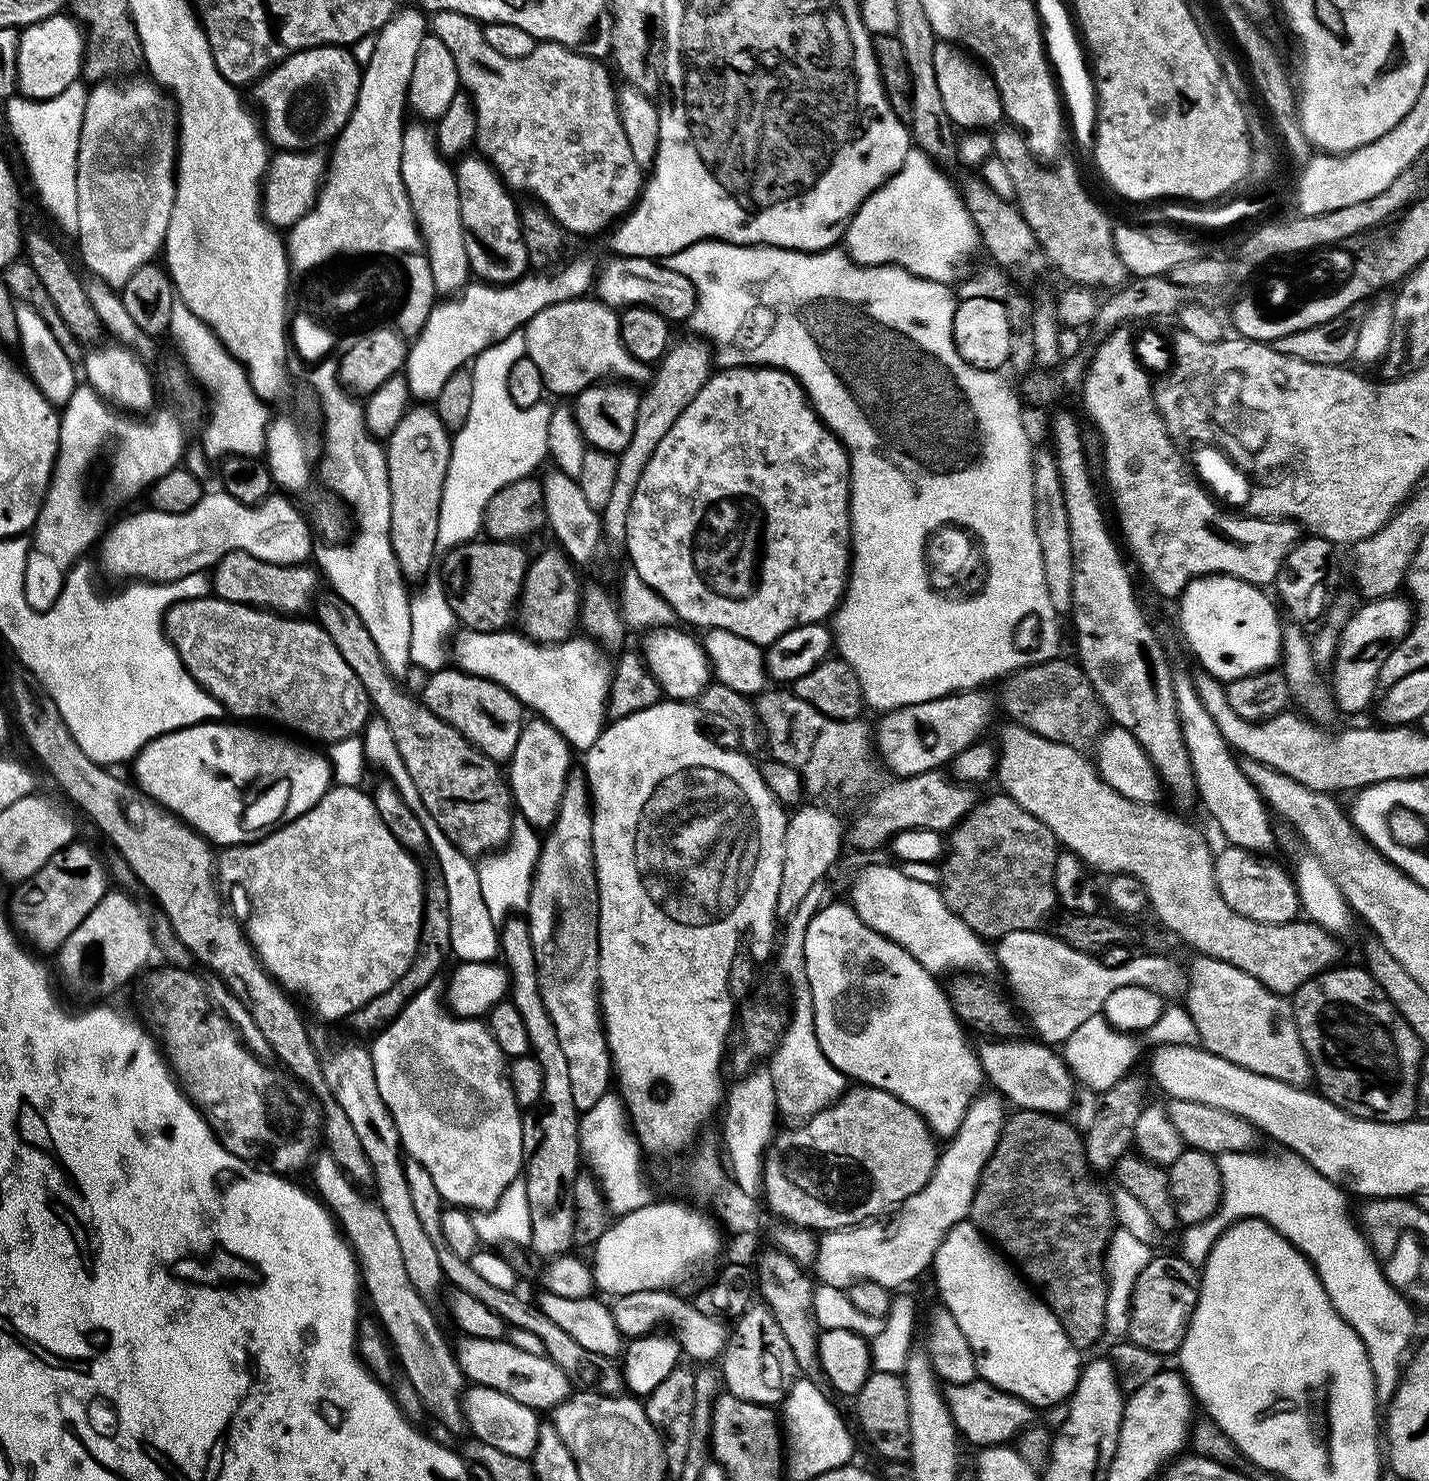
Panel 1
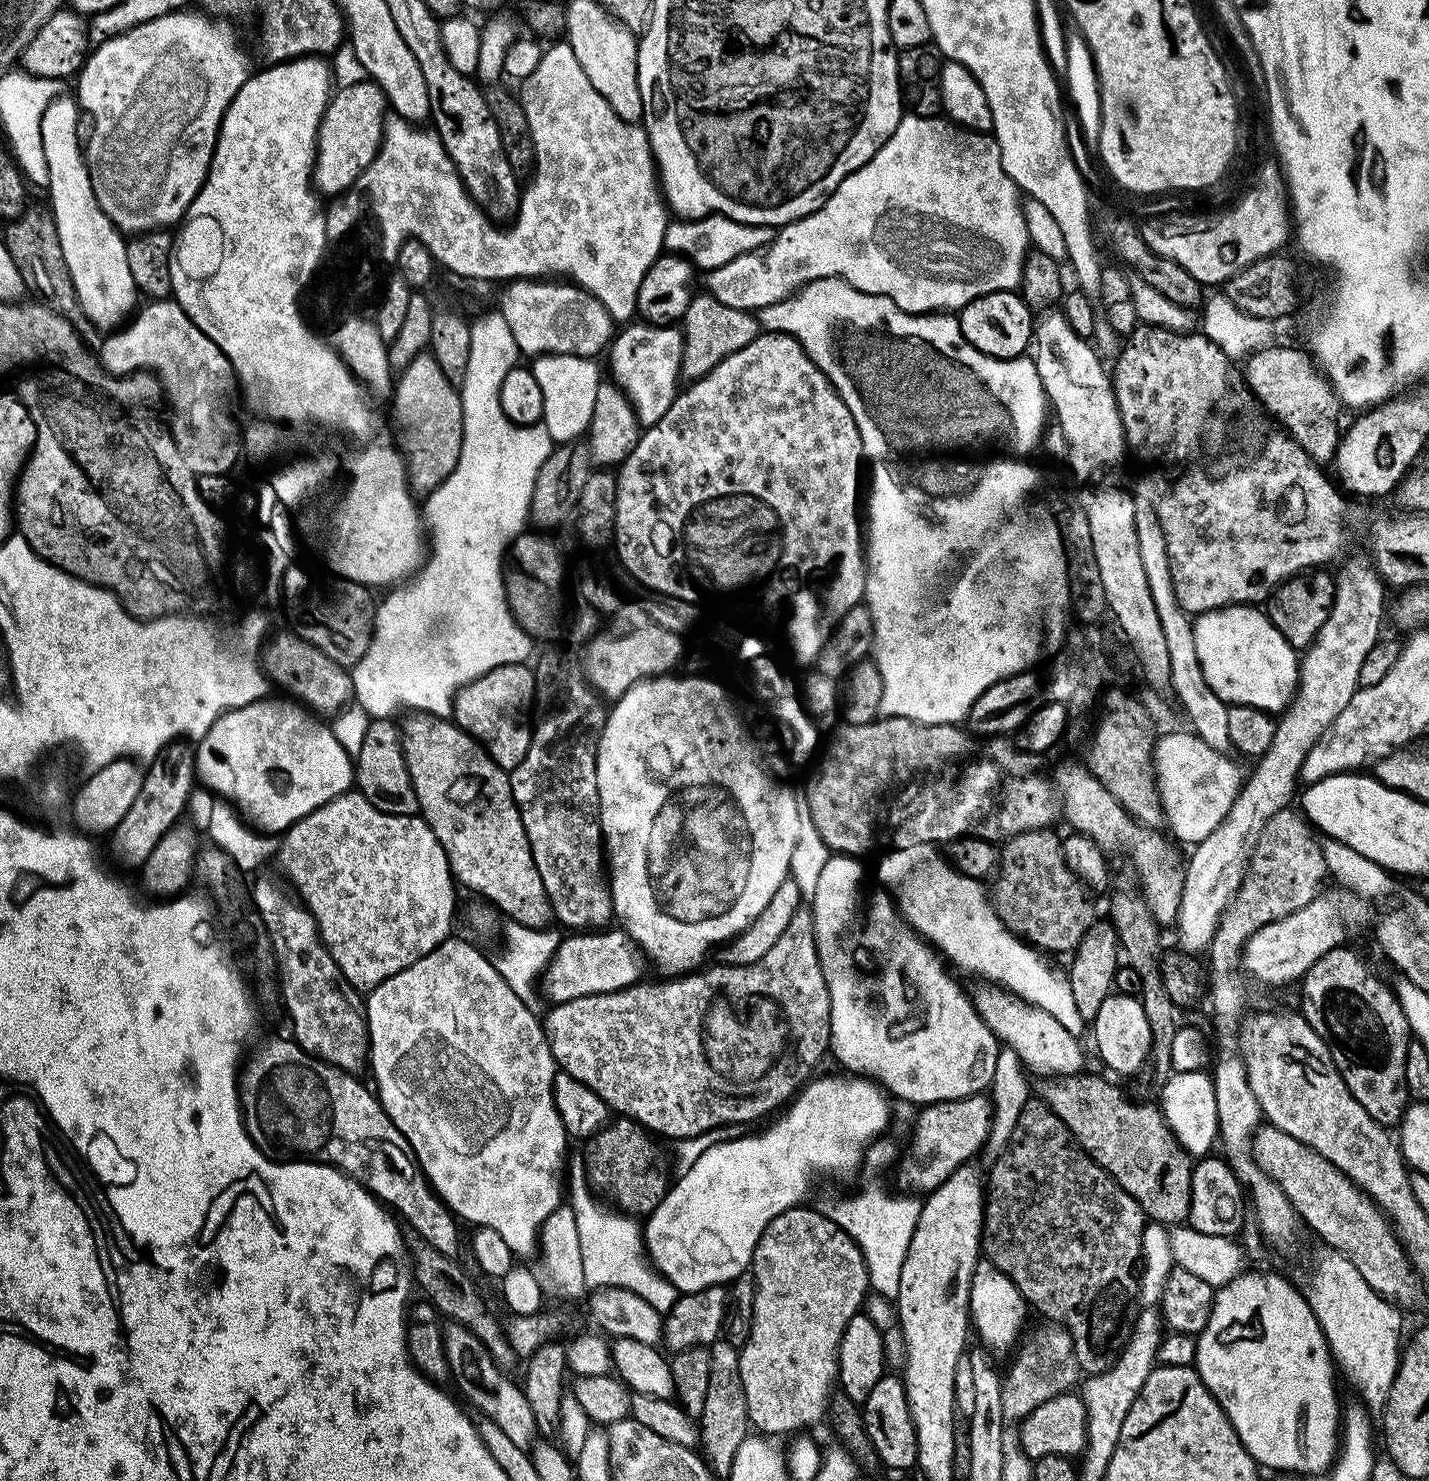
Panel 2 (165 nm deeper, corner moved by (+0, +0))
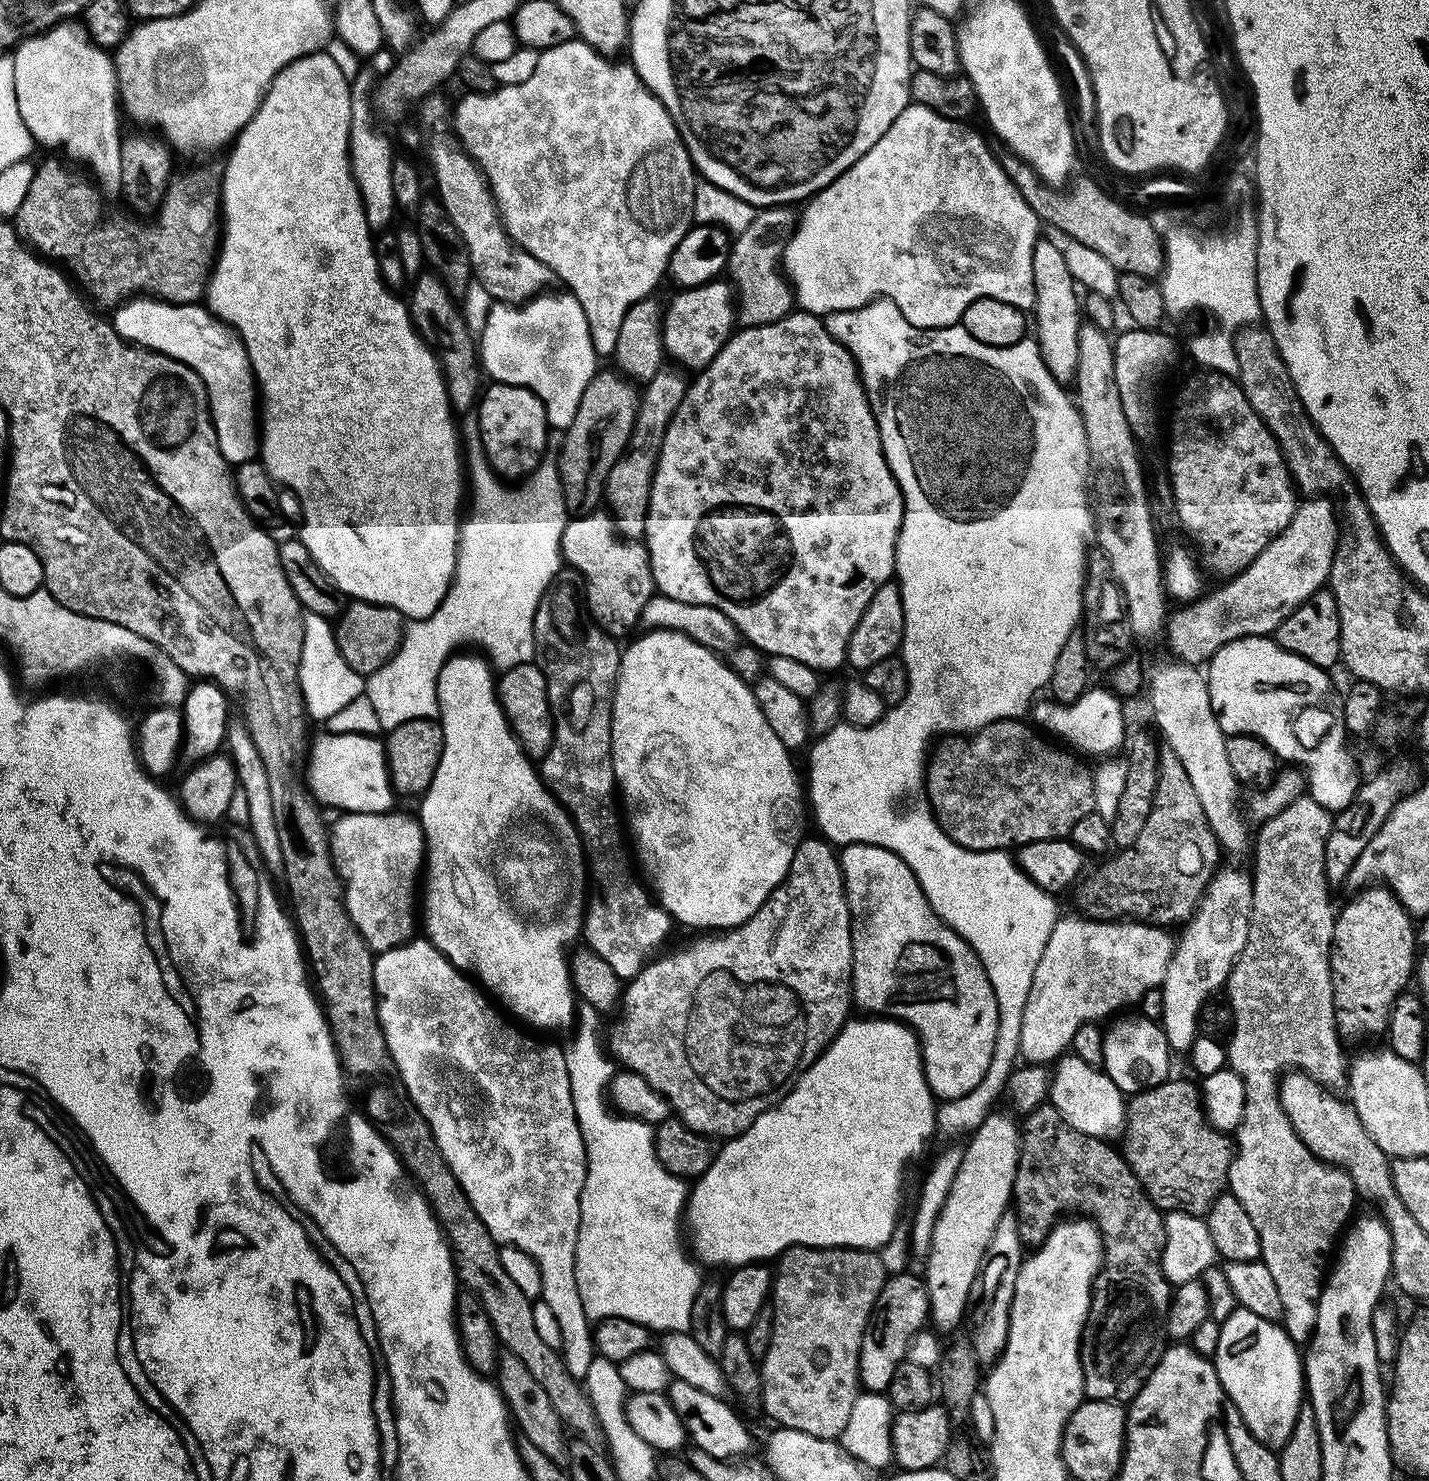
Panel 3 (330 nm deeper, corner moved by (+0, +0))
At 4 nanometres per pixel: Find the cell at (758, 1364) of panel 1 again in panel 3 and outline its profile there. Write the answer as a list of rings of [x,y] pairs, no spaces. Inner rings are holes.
[[[798,1247],[780,1253],[774,1264],[770,1297],[770,1350],[766,1350],[764,1359],[759,1361],[762,1378],[760,1400],[773,1425],[802,1430],[802,1434],[810,1434],[819,1440],[836,1440],[842,1430],[846,1430],[850,1410],[861,1391],[858,1358],[862,1338],[885,1279],[884,1264],[879,1255],[866,1248]]]

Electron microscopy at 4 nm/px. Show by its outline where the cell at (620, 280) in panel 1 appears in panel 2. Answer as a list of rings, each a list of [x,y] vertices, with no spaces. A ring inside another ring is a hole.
[[[901,115],[894,134],[884,145],[858,170],[854,170],[830,194],[827,202],[818,211],[809,216],[803,216],[793,224],[785,224],[775,233],[774,239],[763,250],[747,252],[735,256],[717,268],[707,269],[704,280],[707,295],[714,297],[726,306],[734,306],[745,310],[759,310],[777,304],[779,300],[794,292],[799,292],[804,285],[812,280],[821,280],[836,276],[845,280],[852,287],[869,292],[875,296],[889,296],[904,312],[913,314],[940,314],[945,310],[959,310],[968,305],[971,300],[985,296],[991,292],[1010,292],[1019,289],[1020,279],[1024,273],[1024,260],[1030,251],[1030,241],[1026,230],[1026,218],[1022,193],[1016,183],[1006,174],[1002,166],[1000,147],[991,135],[983,132],[973,132],[970,128],[961,128],[959,124],[940,116]]]

